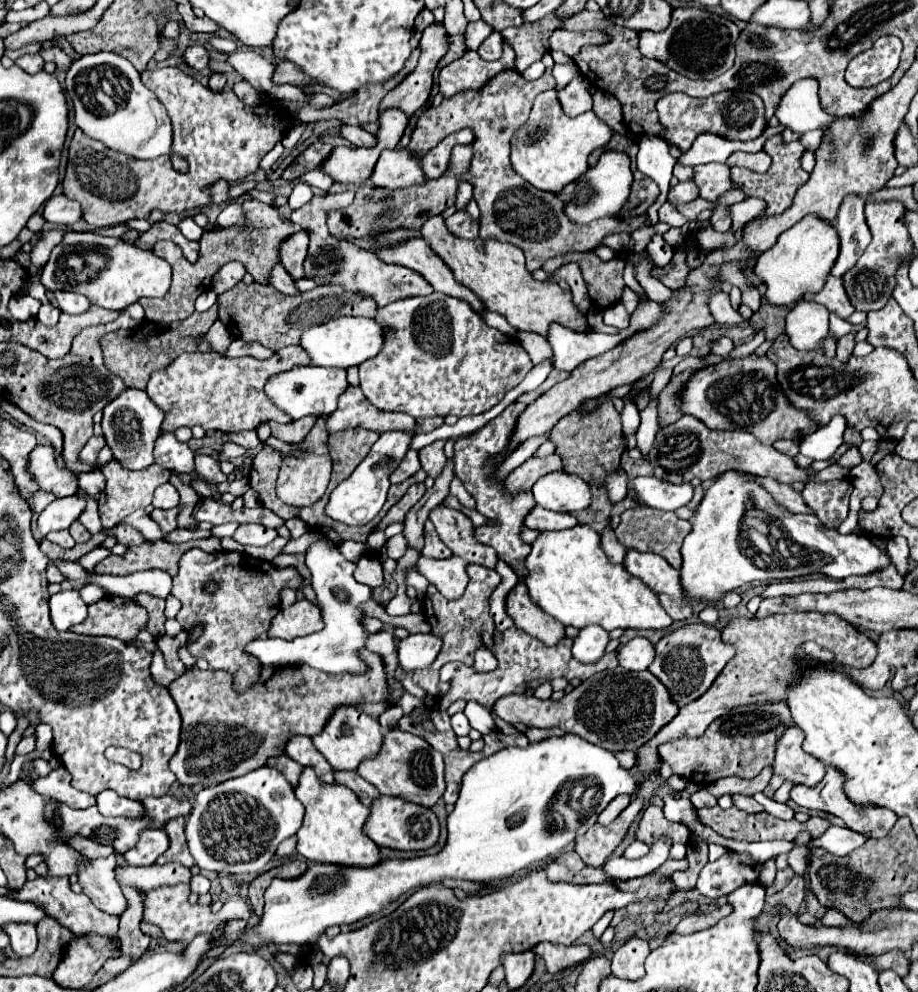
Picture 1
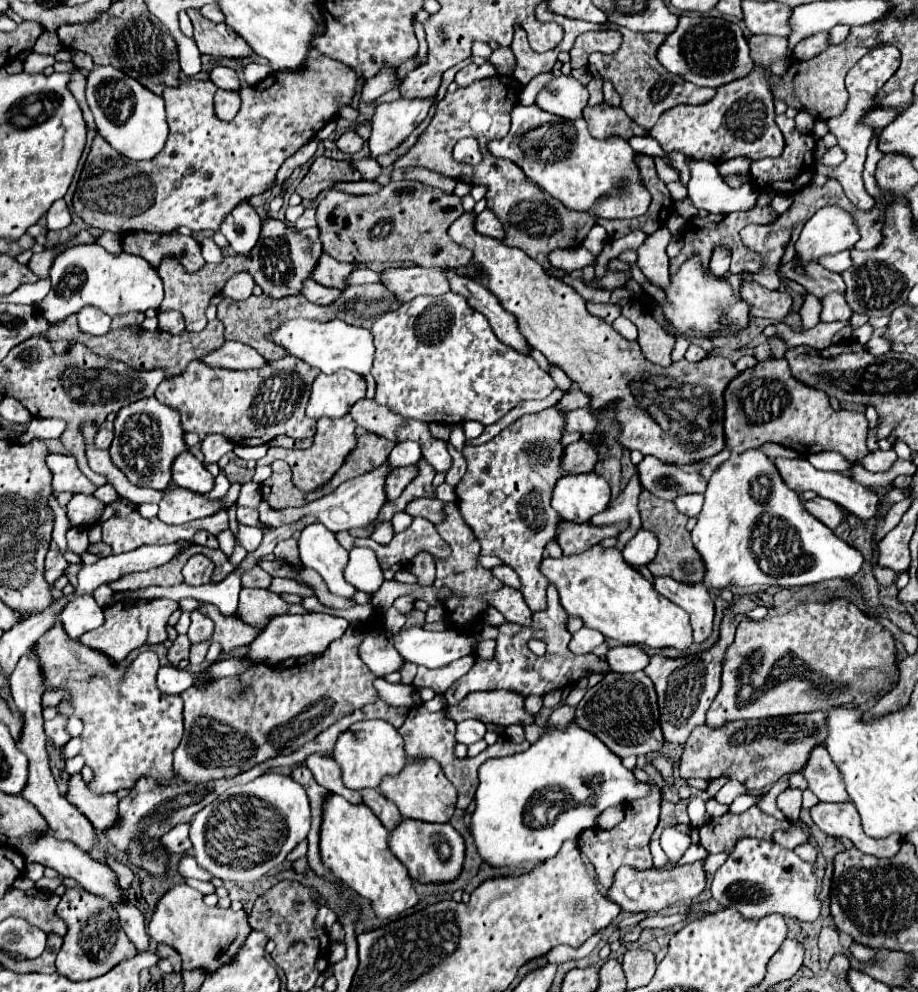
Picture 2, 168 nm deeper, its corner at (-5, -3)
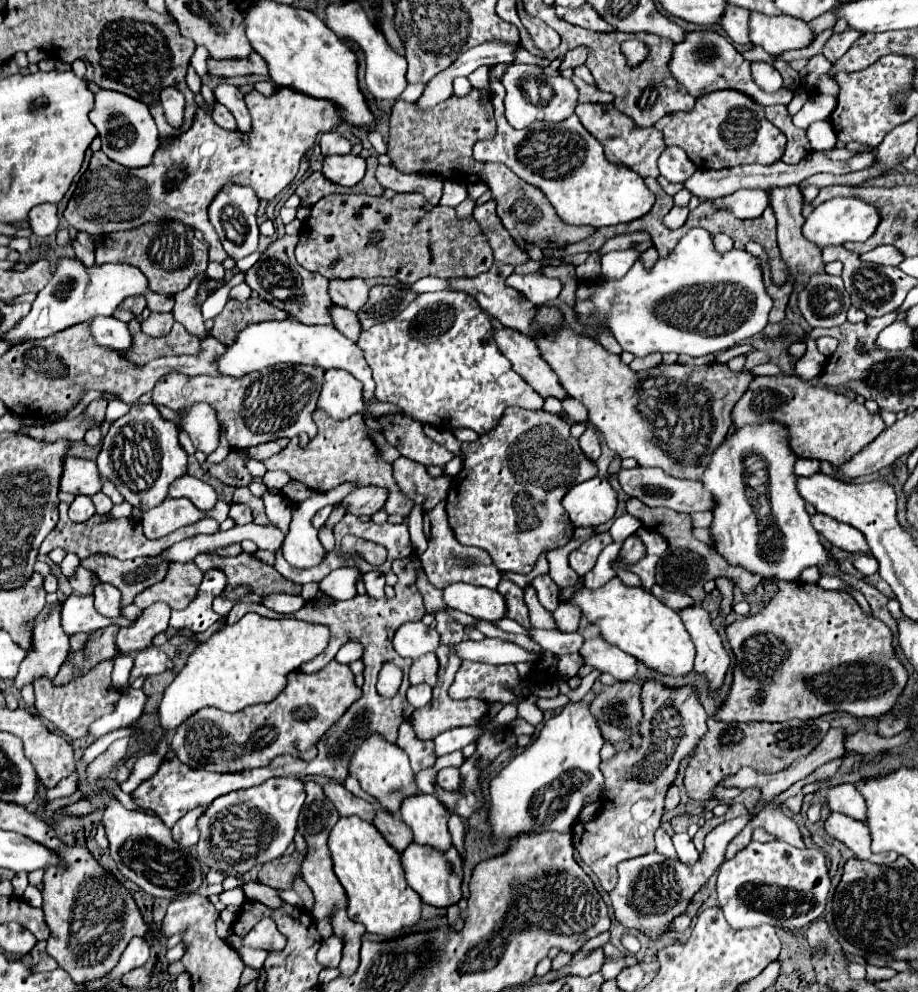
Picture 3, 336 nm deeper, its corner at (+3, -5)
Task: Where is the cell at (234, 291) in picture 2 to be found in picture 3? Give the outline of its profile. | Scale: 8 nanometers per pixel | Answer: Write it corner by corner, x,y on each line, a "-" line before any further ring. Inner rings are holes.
240,282
238,286
232,286
232,290
230,290
230,298
236,298
236,300
240,300
240,302
248,300
250,294
252,294
252,290
248,288
246,282

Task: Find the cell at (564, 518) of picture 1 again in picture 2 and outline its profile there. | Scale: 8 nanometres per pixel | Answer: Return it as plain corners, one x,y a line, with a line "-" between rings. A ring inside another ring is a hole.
562,520
558,526
556,542
560,544
564,554
568,556
568,554
584,552
592,544
596,544
604,538
610,538
610,536
618,536
618,530
614,526
594,526
590,522
576,524
576,522

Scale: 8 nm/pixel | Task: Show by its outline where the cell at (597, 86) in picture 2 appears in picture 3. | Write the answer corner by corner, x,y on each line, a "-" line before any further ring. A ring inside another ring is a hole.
572,76
572,82
574,82
576,88
580,90
580,102
612,102
612,100
610,100
612,96
606,96
606,98
604,98
604,94
602,94
596,86
586,84
584,80

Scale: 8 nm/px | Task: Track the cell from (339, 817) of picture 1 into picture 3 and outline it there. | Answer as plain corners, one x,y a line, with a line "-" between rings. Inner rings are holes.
358,816
340,818
330,832
328,848
332,852
334,872
348,896
350,920
364,924
370,934
378,934
388,940
414,930
414,926
422,920
422,900
406,884
400,854
386,844
382,834
372,824
360,820

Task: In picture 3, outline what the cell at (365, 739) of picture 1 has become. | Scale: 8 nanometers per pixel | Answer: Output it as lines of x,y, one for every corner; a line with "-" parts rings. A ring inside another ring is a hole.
370,736
368,740
364,740
364,744
352,756
350,774
360,780
360,786
364,792
368,792
370,796
374,796
378,800
382,810
392,812
392,814
396,814
400,810
400,804
408,796
420,794
418,786
414,784
416,776
410,768
410,760
408,760
406,752
402,748
398,748
396,744
386,742
382,736

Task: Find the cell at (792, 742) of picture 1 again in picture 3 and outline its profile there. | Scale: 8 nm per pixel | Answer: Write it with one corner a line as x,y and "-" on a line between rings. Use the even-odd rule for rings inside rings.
840,784
826,788
828,804
834,812
842,812
846,816
852,816
854,820
864,822
866,820
866,808
864,808
864,796
856,792
854,784

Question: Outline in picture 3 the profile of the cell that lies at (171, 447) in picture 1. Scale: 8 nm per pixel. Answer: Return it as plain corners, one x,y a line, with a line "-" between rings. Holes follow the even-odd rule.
188,474
172,482
170,498
188,498
202,512
212,510
218,500
218,496
210,484
194,478
194,476
188,476

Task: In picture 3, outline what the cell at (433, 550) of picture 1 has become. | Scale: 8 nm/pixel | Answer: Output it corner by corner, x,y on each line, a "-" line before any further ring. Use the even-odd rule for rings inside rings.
354,514
344,516
344,520
334,526
334,536
336,536
336,544
340,546
340,540
346,534
354,534
358,538
364,540
372,540
380,546
384,546
388,550
388,558
382,566
378,566
378,570
382,574
390,572
390,564
396,558
406,558
412,554
412,546
408,544
408,526
406,524
388,524
384,522
382,526
374,524
372,520
362,522
362,518
356,518

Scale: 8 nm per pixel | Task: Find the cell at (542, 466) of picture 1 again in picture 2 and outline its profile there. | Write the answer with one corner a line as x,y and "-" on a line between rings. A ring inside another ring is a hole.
578,440
570,446
564,448
564,454
560,458
560,468
566,474
582,474
582,472
592,472
598,456
590,444
584,440

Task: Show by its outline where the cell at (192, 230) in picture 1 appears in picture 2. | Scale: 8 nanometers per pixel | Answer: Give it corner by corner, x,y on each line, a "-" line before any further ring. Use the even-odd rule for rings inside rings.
204,238
200,242
200,248
202,248
202,256
204,256
206,262
212,262
212,264
222,262
222,252
220,252
220,248
216,246
216,242
212,238

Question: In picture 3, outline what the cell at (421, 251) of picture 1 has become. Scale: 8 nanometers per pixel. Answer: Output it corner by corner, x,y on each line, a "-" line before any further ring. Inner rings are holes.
494,318
494,332
496,332
496,342
498,348
504,352
504,356
512,362
512,368
546,400
548,396
564,400
568,398
566,390
558,382
556,372
542,360
540,348
532,338
522,336
520,332
514,332
510,328
504,328
498,324

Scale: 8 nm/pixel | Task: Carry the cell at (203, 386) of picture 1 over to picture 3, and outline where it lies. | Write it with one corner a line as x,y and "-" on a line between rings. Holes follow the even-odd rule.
276,364
242,378
228,376
184,376
168,374
152,390
154,404
164,404
174,412
184,412
196,402
208,402
218,412
220,426
226,426
226,438
232,448
250,448
278,438
294,438
306,432
316,436
312,412
320,398
324,370
304,364

